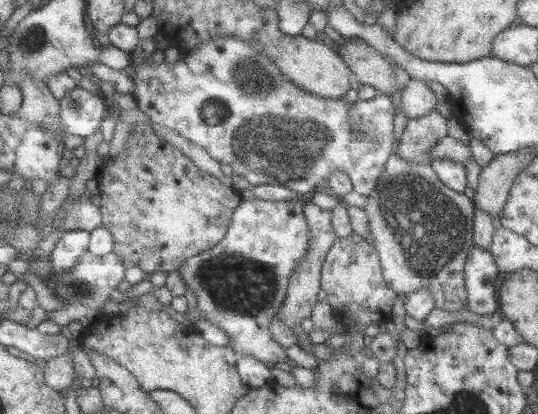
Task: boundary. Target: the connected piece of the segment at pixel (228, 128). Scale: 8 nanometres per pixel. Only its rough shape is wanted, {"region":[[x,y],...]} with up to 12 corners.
{"region":[[234,35],[134,96],[252,187],[377,189],[395,108],[306,90]]}

